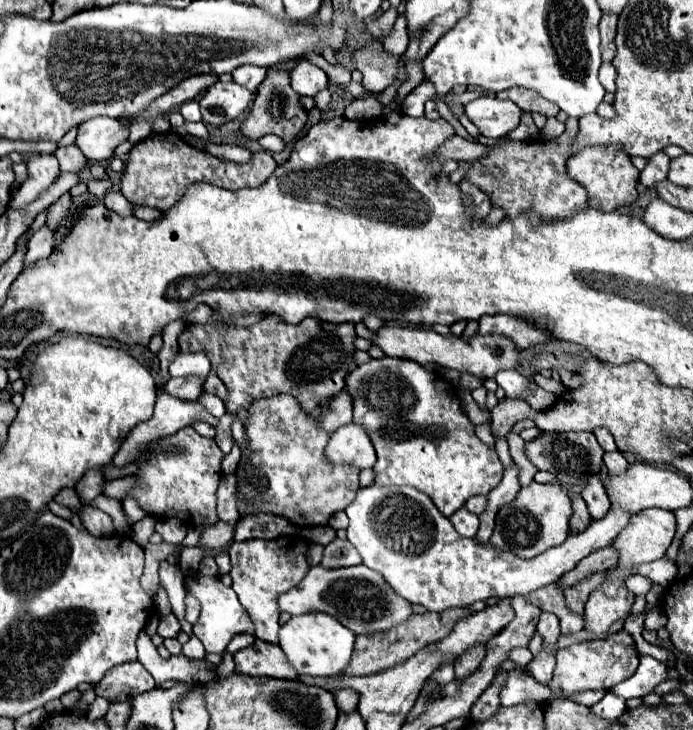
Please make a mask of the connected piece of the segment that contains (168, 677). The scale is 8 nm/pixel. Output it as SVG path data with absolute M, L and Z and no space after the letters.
M144 631L140 633L136 645L138 645L138 661L146 667L146 671L150 671L150 675L158 685L164 681L186 681L188 685L200 685L216 677L216 667L206 659L192 661L184 655L162 659Z

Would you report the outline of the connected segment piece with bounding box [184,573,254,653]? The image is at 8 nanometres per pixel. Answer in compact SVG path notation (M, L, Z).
M202 573L190 575L184 581L184 589L188 595L194 595L200 603L200 619L194 625L194 635L202 641L204 649L210 653L222 653L230 639L238 633L254 633L254 623L248 615L248 611L242 607L238 601L238 595L234 593L232 587L226 587L218 577L206 577Z

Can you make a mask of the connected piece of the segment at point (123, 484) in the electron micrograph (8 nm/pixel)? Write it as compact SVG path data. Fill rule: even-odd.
M130 475L130 477L124 477L124 479L114 479L114 481L106 481L104 483L104 495L106 497L114 497L114 499L124 499L126 497L126 493L134 487L134 483L136 483L136 477L134 475Z

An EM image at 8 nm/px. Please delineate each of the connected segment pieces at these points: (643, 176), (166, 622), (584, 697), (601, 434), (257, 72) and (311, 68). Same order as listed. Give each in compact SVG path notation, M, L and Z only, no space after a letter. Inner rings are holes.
M664 151L654 153L654 155L648 159L644 171L640 173L640 183L642 183L644 187L652 187L652 183L658 183L660 179L666 179L666 175L668 175L668 165L670 165L670 157L668 157Z
M166 615L160 619L158 635L160 637L176 637L180 633L180 621L174 615Z
M584 691L582 695L572 697L572 699L574 699L574 701L580 701L582 705L592 707L592 705L596 705L596 703L598 703L602 697L604 697L604 693L602 693L602 691Z
M600 427L600 429L594 431L594 435L596 435L596 439L598 439L598 443L600 443L600 447L602 447L604 451L616 451L614 439L612 439L612 435L610 435L608 431L604 431L604 429Z
M242 65L242 67L236 67L236 71L232 71L232 77L234 77L234 81L238 85L244 85L250 91L256 91L258 85L266 77L266 69L264 67L256 67L256 65Z
M300 59L296 63L296 67L290 73L290 79L292 79L292 87L296 89L296 93L308 95L308 97L314 97L318 91L322 91L328 85L326 73L314 63L310 63L308 59Z

